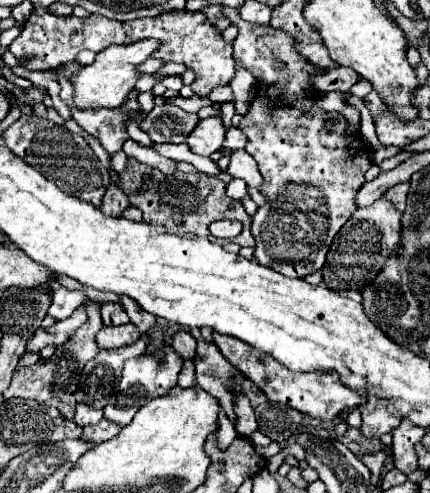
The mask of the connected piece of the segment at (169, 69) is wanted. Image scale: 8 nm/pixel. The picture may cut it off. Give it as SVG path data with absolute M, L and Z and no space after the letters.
M167 63L163 65L157 73L155 73L155 79L163 79L163 77L169 77L169 75L181 75L185 71L183 65L177 65L177 63Z

